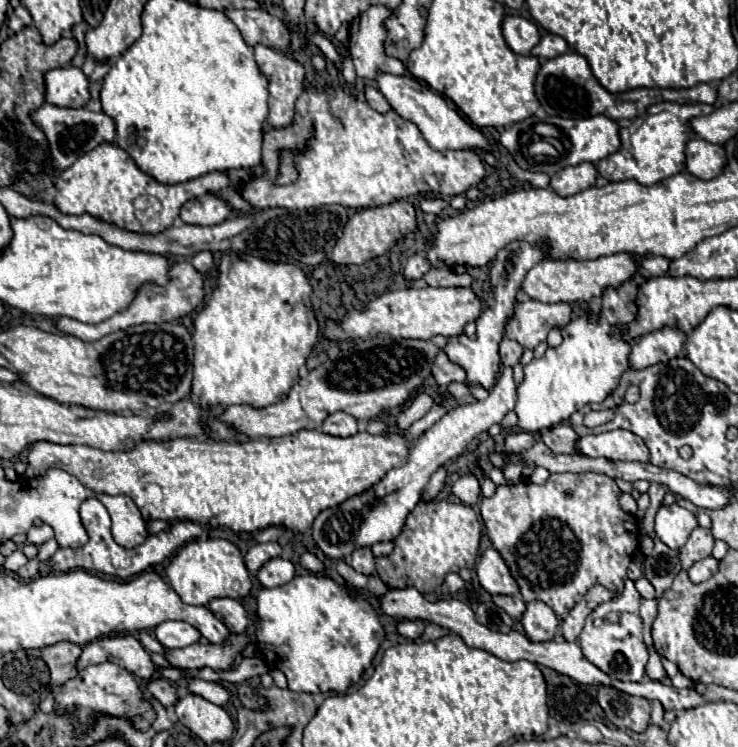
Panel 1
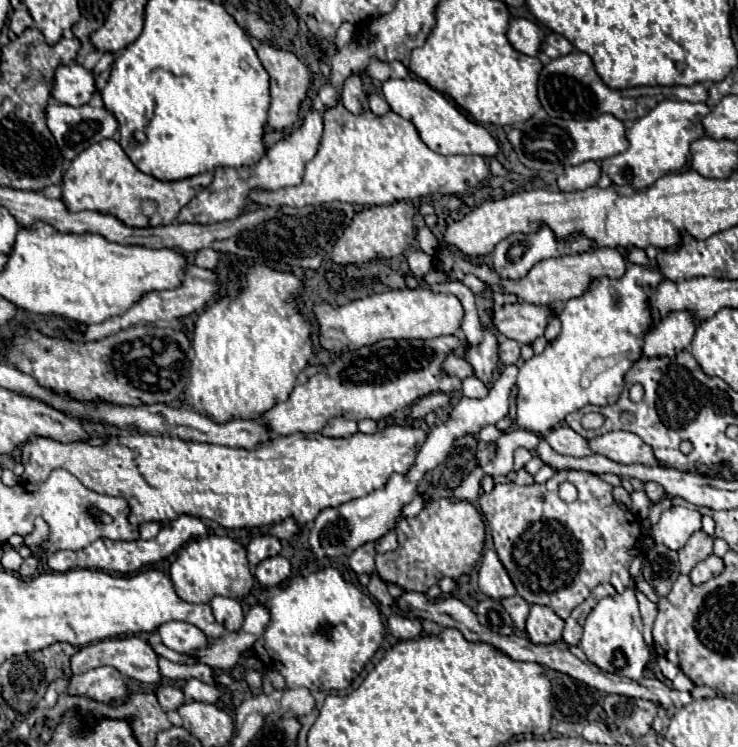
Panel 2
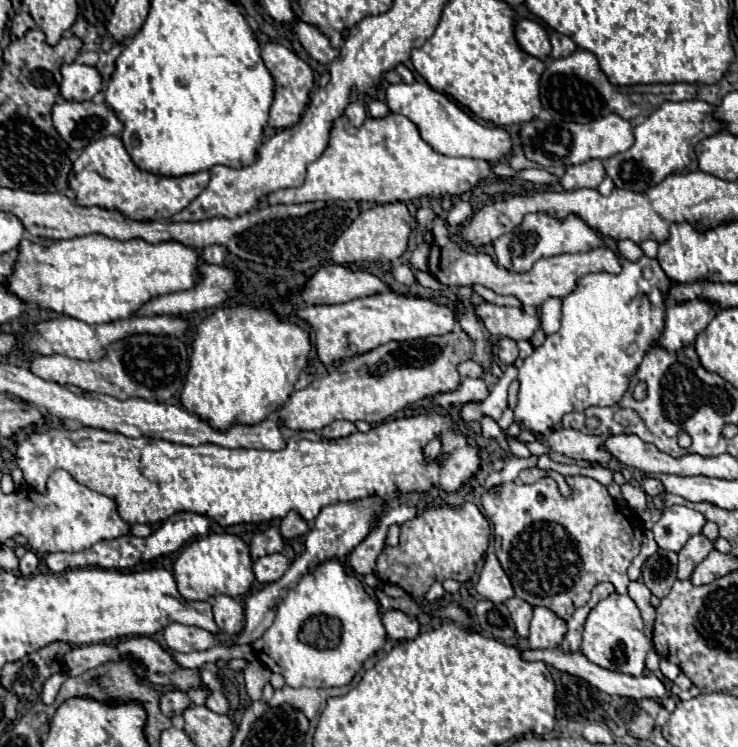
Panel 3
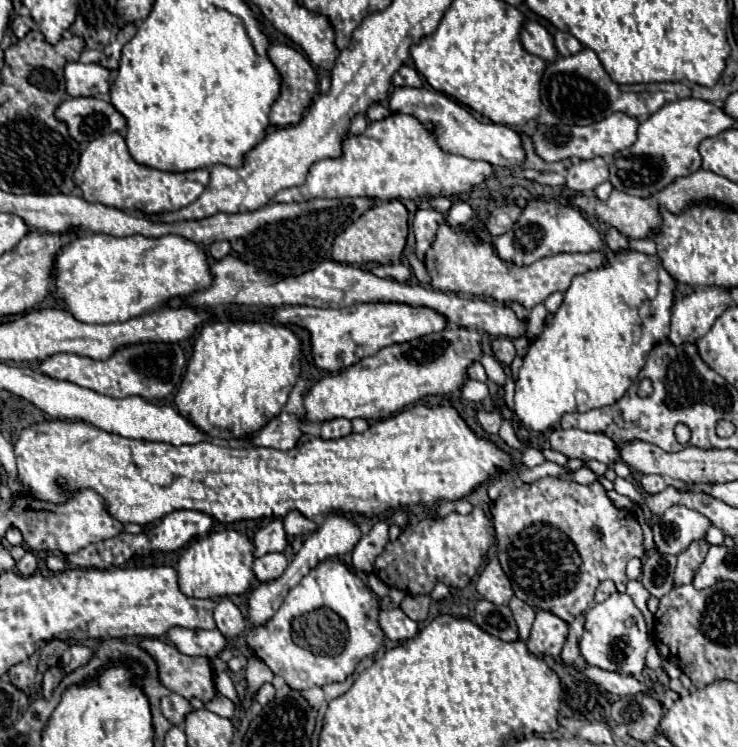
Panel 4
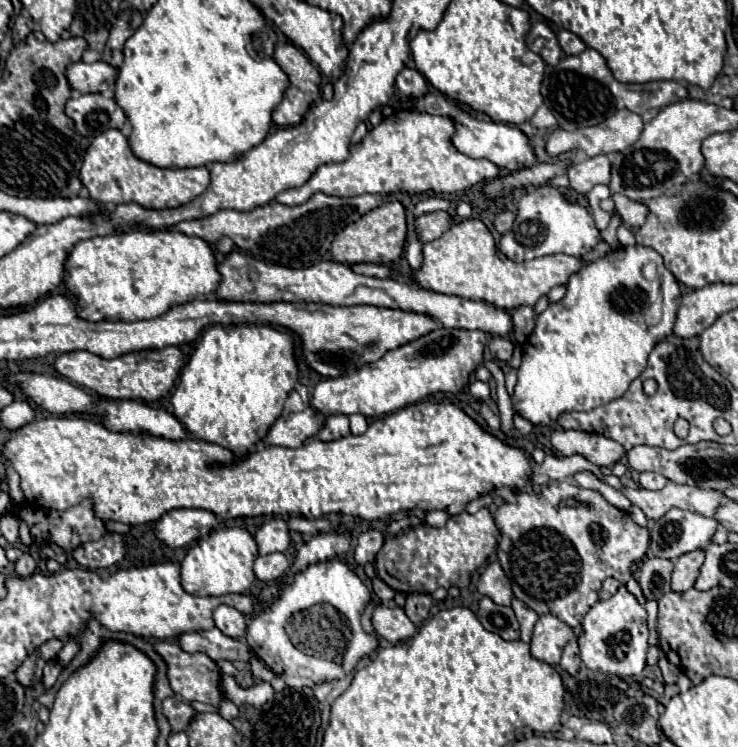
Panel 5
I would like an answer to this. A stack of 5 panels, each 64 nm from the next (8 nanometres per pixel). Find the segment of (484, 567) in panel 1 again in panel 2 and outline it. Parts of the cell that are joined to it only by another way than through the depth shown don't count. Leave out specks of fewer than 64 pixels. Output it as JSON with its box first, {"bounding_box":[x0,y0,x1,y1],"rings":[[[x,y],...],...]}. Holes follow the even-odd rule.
{"bounding_box":[478,550,516,600],"rings":[[[486,550],[482,556],[482,566],[478,572],[478,588],[482,594],[486,594],[494,600],[502,600],[502,598],[516,594],[516,588],[514,588],[512,580],[508,578],[508,574],[494,550]]]}

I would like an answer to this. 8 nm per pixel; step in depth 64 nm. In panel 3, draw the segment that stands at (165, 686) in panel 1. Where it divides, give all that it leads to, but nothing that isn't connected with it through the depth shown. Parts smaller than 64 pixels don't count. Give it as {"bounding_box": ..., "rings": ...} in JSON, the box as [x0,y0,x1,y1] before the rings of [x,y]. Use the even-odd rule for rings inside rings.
{"bounding_box":[160,690,192,718],"rings":[[[166,690],[160,698],[160,708],[162,712],[172,718],[172,716],[180,716],[184,712],[184,708],[188,708],[192,702],[188,698],[186,692],[180,692],[180,690]]]}

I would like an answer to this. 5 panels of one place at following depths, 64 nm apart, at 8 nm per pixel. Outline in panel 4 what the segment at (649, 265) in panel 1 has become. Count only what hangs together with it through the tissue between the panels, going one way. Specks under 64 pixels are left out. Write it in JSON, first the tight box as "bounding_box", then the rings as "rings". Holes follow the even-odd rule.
{"bounding_box":[606,226,628,252],"rings":[[[612,226],[606,230],[606,244],[608,244],[608,248],[612,252],[624,252],[624,250],[628,250],[628,240],[616,228],[612,228]]]}

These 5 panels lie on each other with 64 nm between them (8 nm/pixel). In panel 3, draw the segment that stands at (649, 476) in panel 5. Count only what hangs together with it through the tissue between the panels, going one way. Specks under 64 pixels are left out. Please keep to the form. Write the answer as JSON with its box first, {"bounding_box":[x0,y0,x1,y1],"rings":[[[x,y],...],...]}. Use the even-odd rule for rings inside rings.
{"bounding_box":[642,478,664,496],"rings":[[[644,478],[642,490],[644,490],[648,496],[658,496],[658,494],[664,492],[664,484],[660,484],[660,480],[656,480],[656,478]]]}

